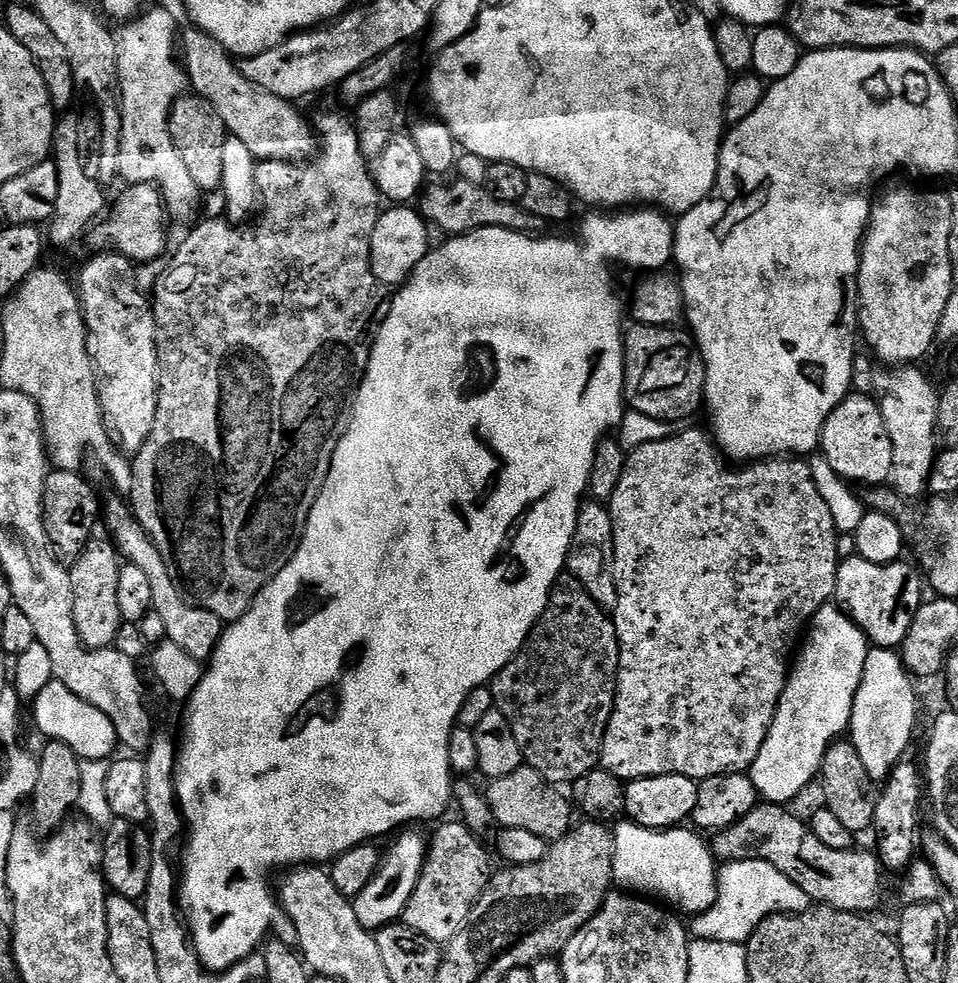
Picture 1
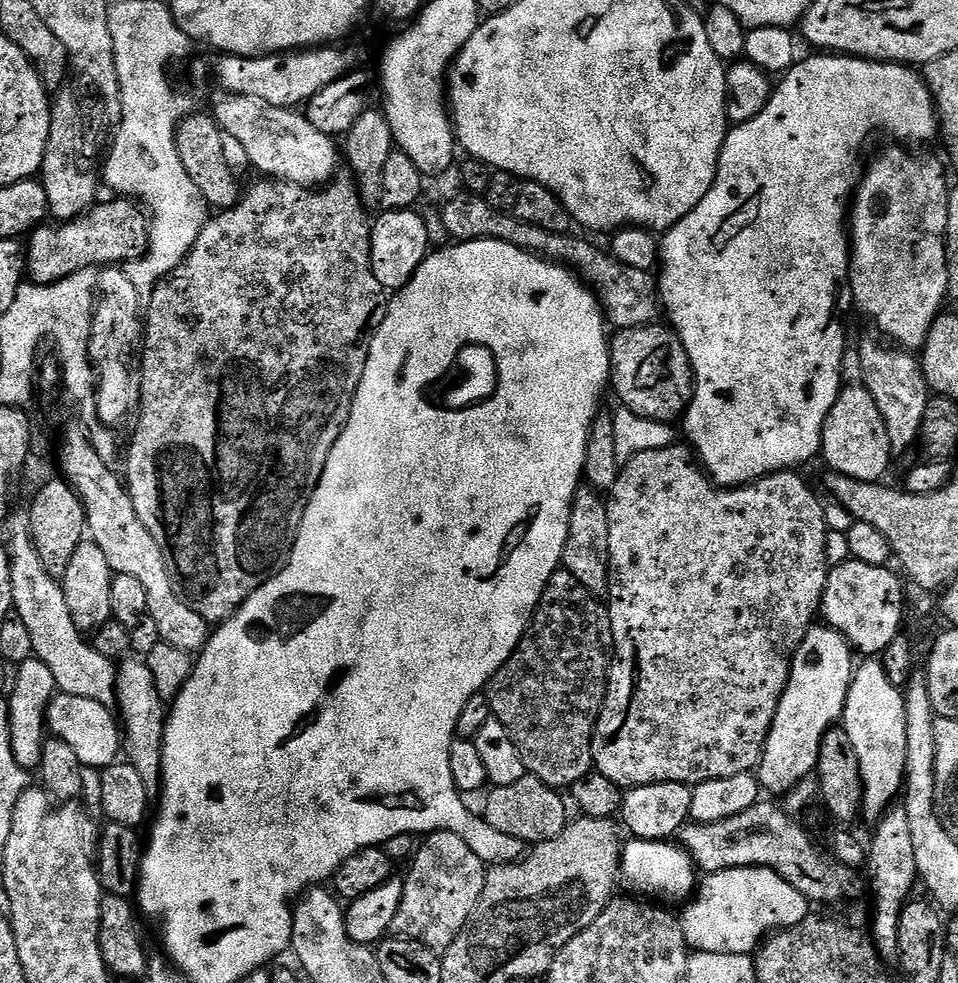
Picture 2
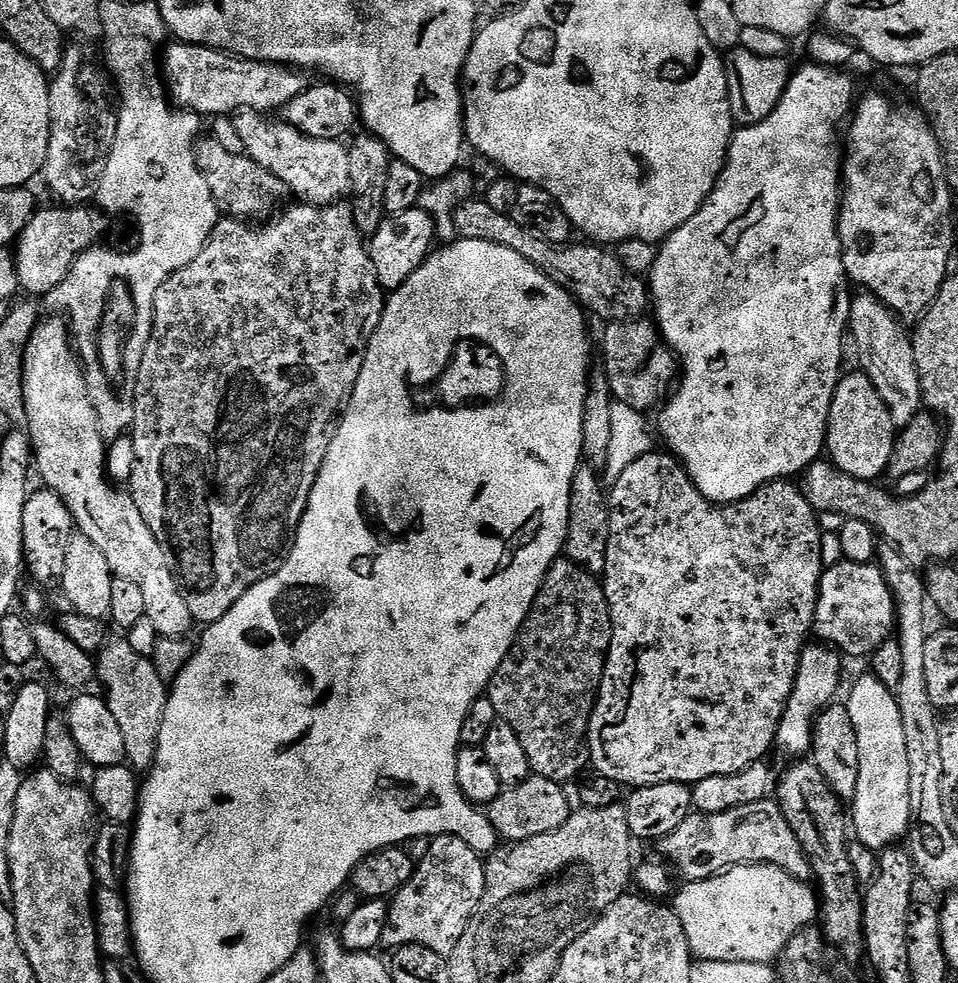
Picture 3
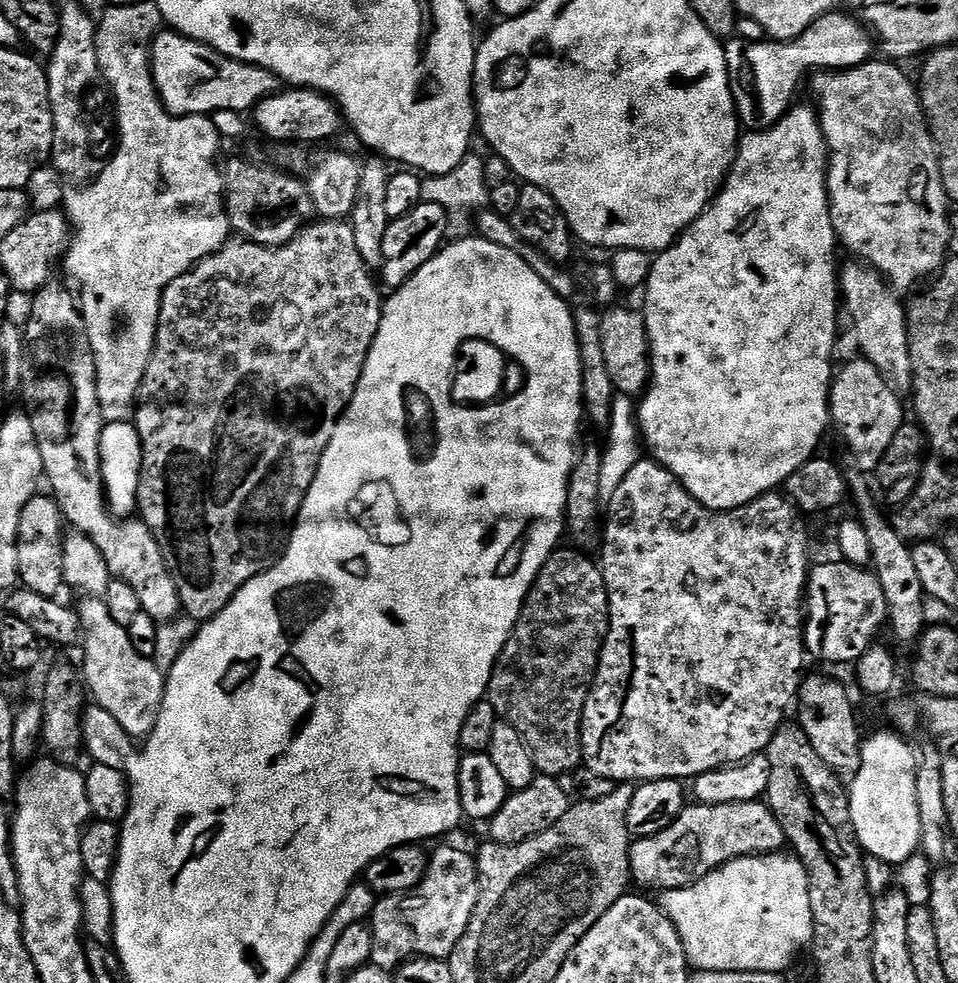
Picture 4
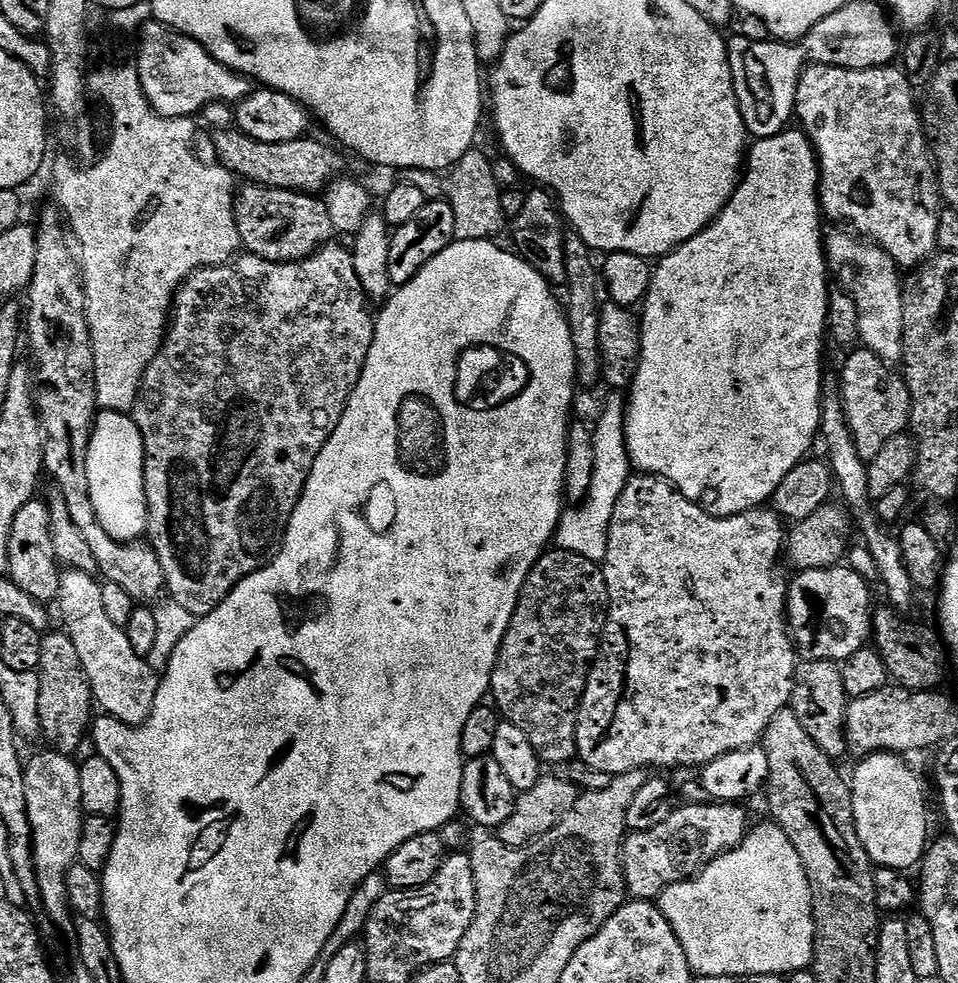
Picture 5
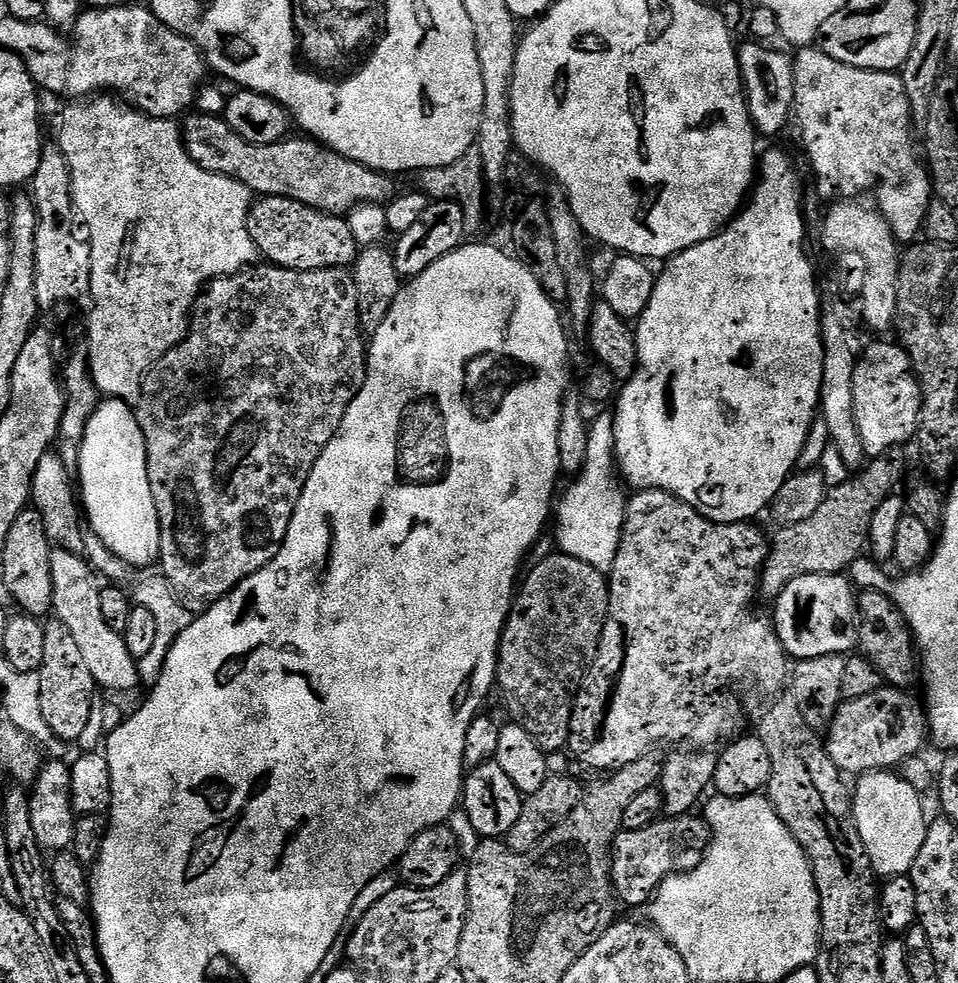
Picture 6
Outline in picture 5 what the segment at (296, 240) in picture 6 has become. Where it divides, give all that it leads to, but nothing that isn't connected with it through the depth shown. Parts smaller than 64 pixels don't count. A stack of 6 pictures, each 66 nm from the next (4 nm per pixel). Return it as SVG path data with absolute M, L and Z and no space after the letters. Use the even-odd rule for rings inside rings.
M245 183L236 201L236 225L241 245L251 255L279 264L305 260L337 235L327 203L319 195Z

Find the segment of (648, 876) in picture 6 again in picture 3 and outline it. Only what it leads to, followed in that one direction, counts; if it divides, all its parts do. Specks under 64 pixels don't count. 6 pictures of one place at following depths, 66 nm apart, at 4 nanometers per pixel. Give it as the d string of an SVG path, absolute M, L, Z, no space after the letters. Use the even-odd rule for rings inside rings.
M772 798L750 802L746 806L734 806L734 810L722 810L722 814L693 811L692 815L682 822L682 826L678 826L678 830L659 840L658 848L661 852L659 855L679 875L681 872L685 876L683 879L688 882L709 880L711 876L718 876L729 868L737 868L739 864L773 864L775 868L786 870L786 874L790 874L796 880L805 882L811 881L814 876L808 855L805 854L794 830L790 830L790 822L786 822L779 803Z

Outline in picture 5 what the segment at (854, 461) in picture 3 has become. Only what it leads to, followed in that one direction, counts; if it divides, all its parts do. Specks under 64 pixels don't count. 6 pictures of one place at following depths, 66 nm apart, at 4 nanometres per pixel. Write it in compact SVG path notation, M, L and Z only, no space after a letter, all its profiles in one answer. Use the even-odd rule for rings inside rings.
M863 346L847 354L848 361L838 372L840 396L844 399L846 418L856 439L858 454L862 454L865 462L871 462L887 440L909 427L912 399L908 393L908 383L897 369L896 372L892 369L895 367L889 361Z

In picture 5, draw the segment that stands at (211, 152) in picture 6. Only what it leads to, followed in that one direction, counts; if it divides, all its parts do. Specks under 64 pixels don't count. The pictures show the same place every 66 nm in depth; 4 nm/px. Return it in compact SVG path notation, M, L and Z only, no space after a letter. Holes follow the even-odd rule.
M216 130L211 133L212 148L216 151L215 159L232 173L233 177L249 184L261 184L267 188L290 190L291 192L306 192L320 194L325 191L341 175L344 160L328 144L320 140L305 138L294 142L258 142L258 138L250 138L239 130Z

